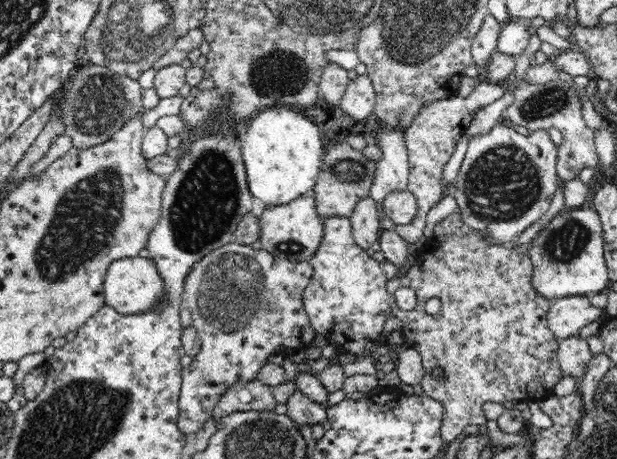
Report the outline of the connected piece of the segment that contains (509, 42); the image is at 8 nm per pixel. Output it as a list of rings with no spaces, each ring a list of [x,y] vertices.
[[[511,21],[502,27],[497,40],[497,48],[495,51],[501,53],[519,56],[525,50],[532,50],[535,47],[535,42],[531,39],[534,33],[533,28],[529,28],[528,24],[525,26],[523,22]]]

